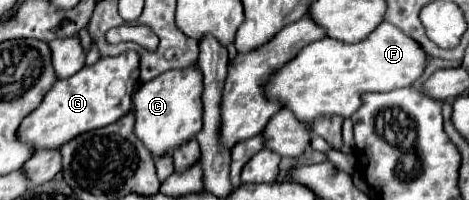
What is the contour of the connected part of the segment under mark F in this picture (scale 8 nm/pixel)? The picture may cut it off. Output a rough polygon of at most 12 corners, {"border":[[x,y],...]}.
{"border":[[383,22],[357,44],[311,42],[267,100],[311,130],[365,92],[411,86],[423,48]]}

